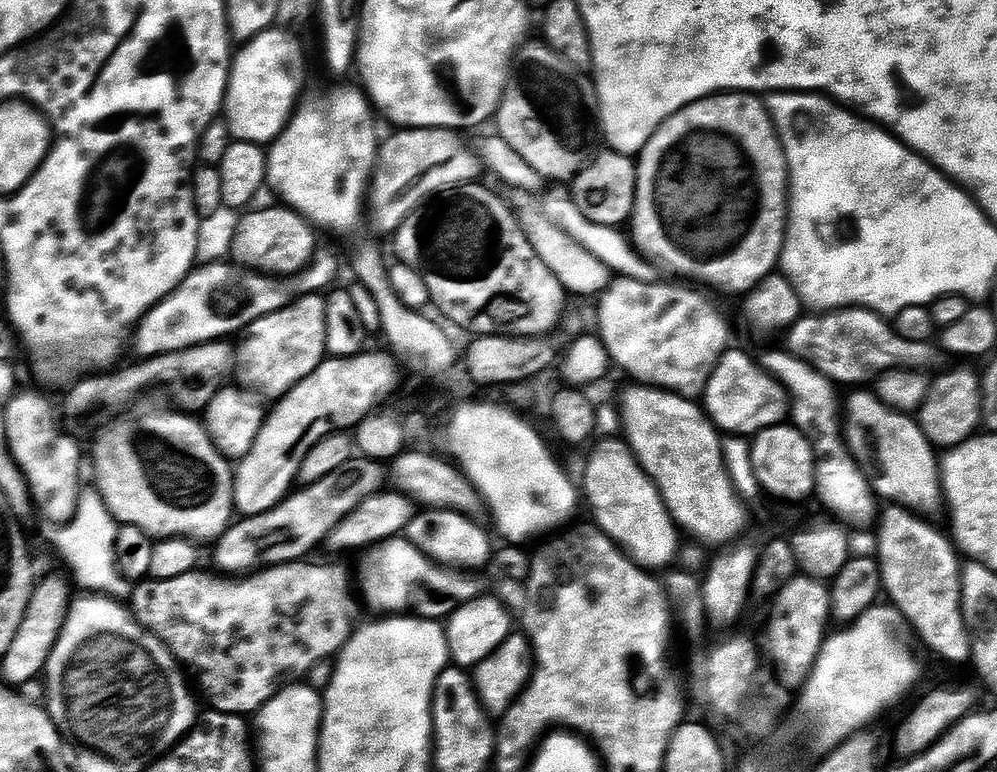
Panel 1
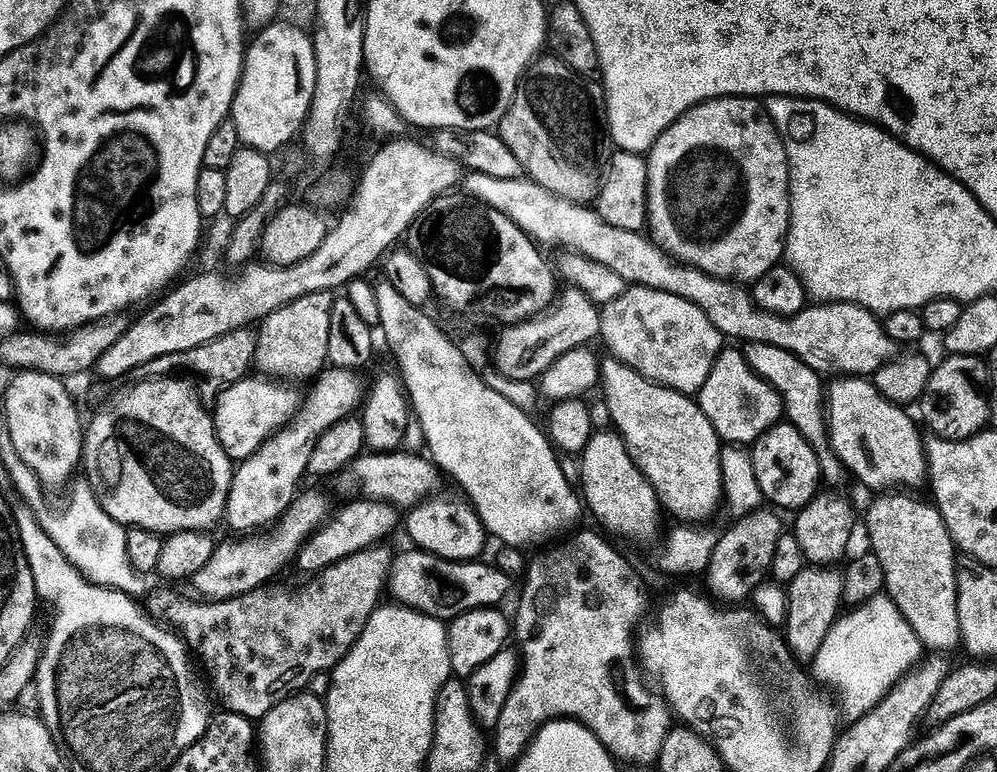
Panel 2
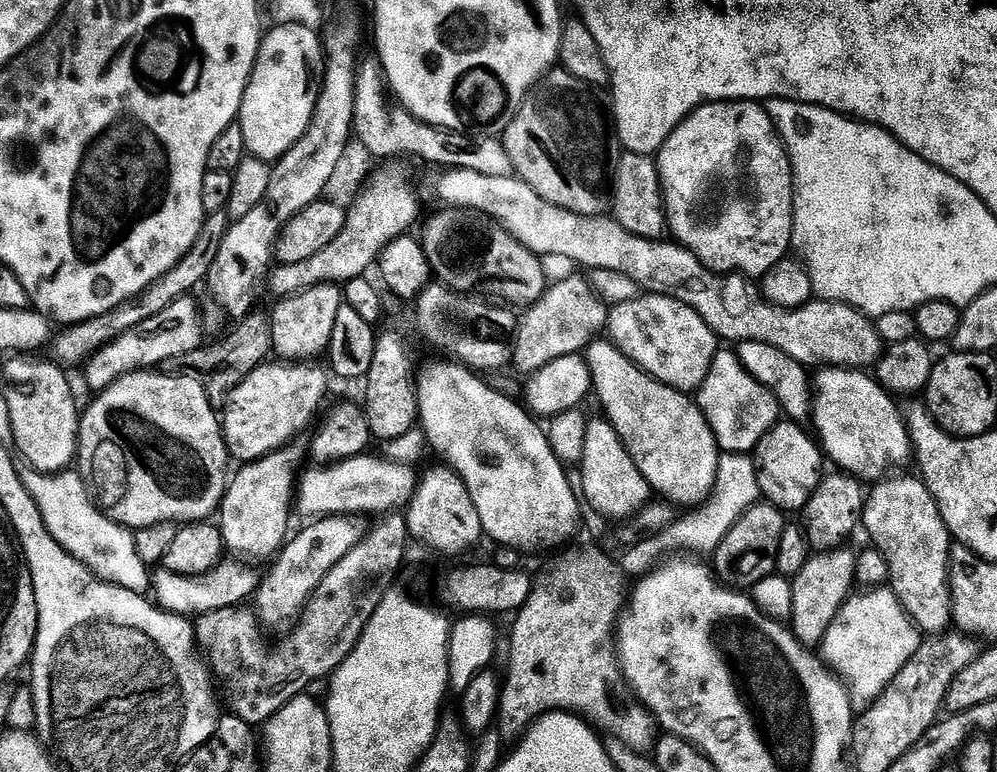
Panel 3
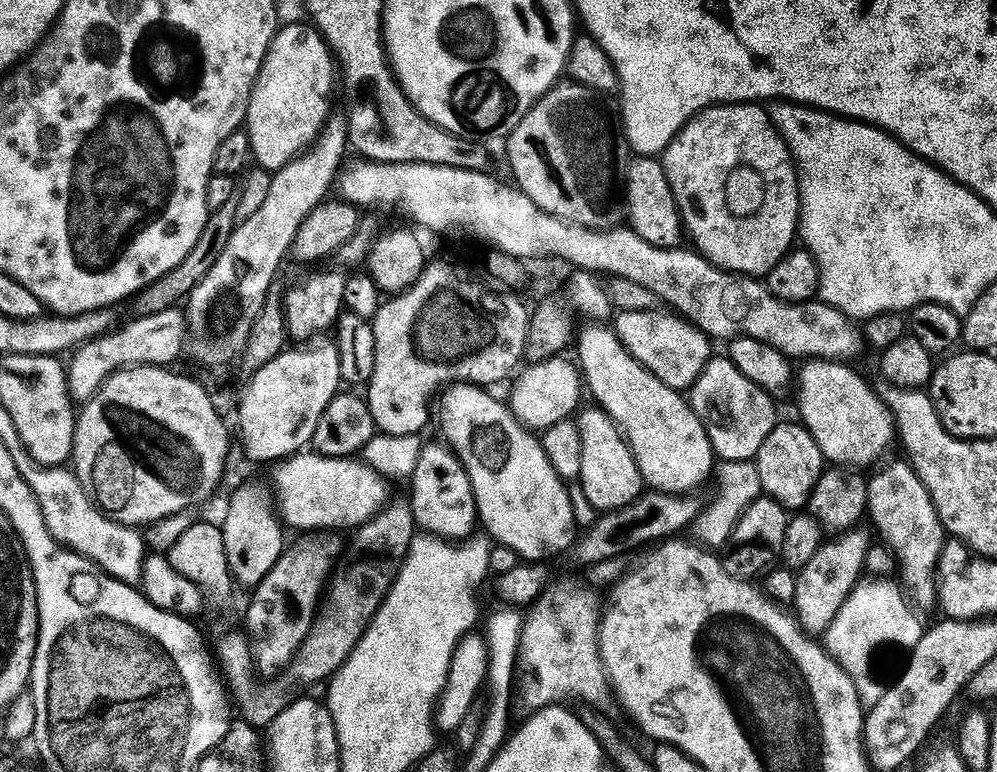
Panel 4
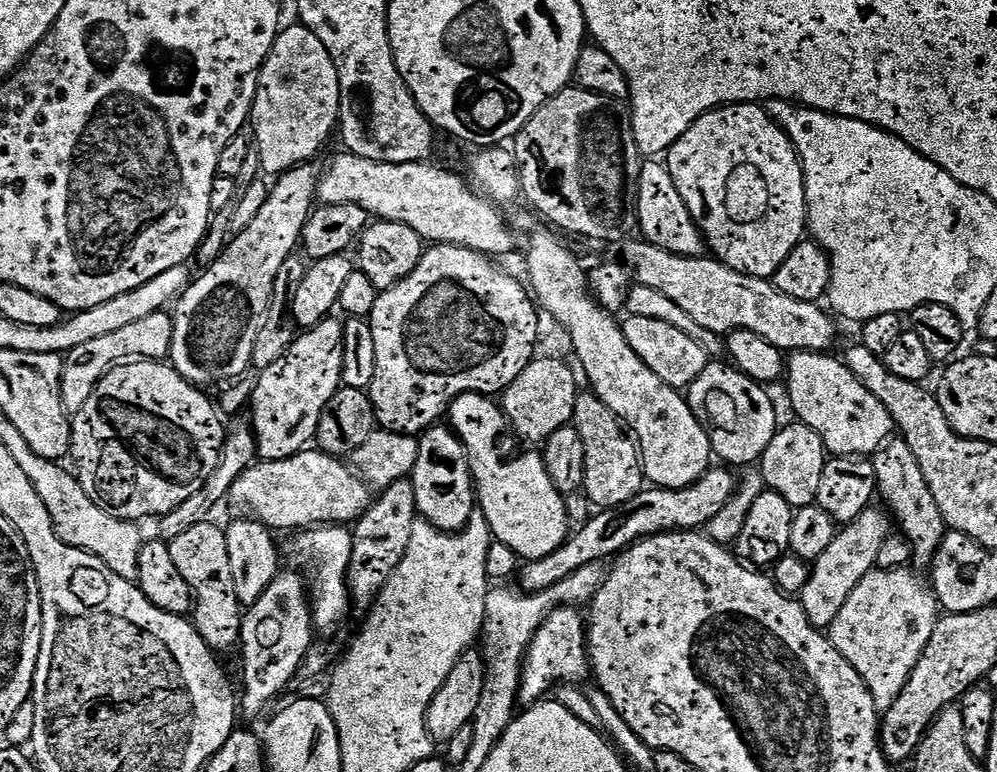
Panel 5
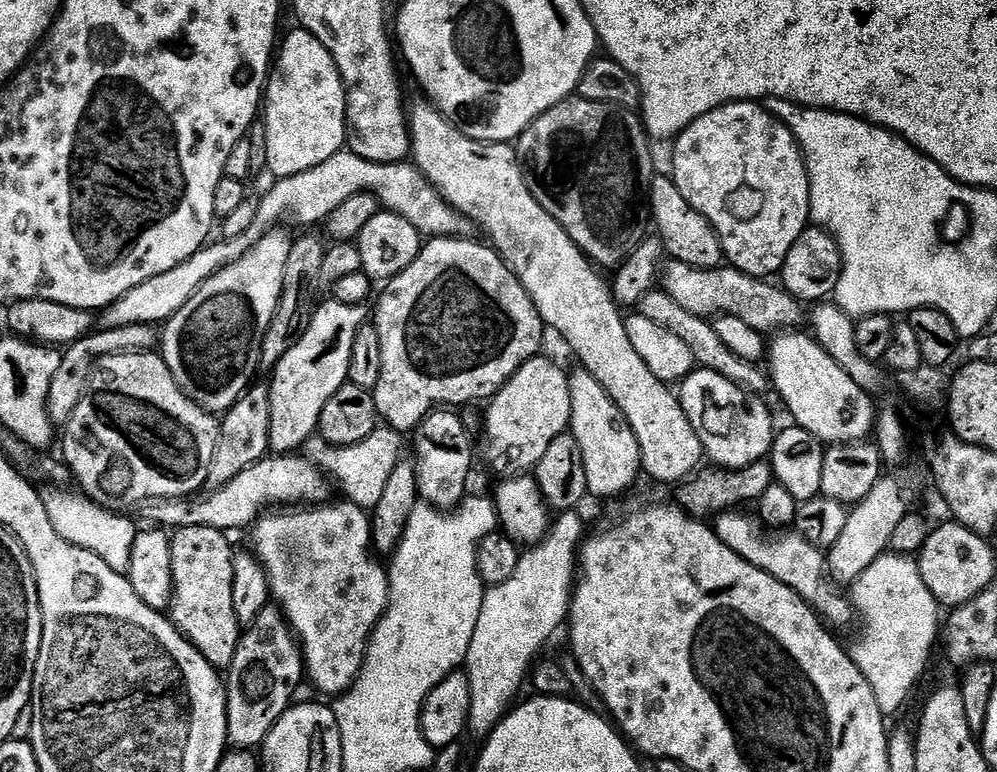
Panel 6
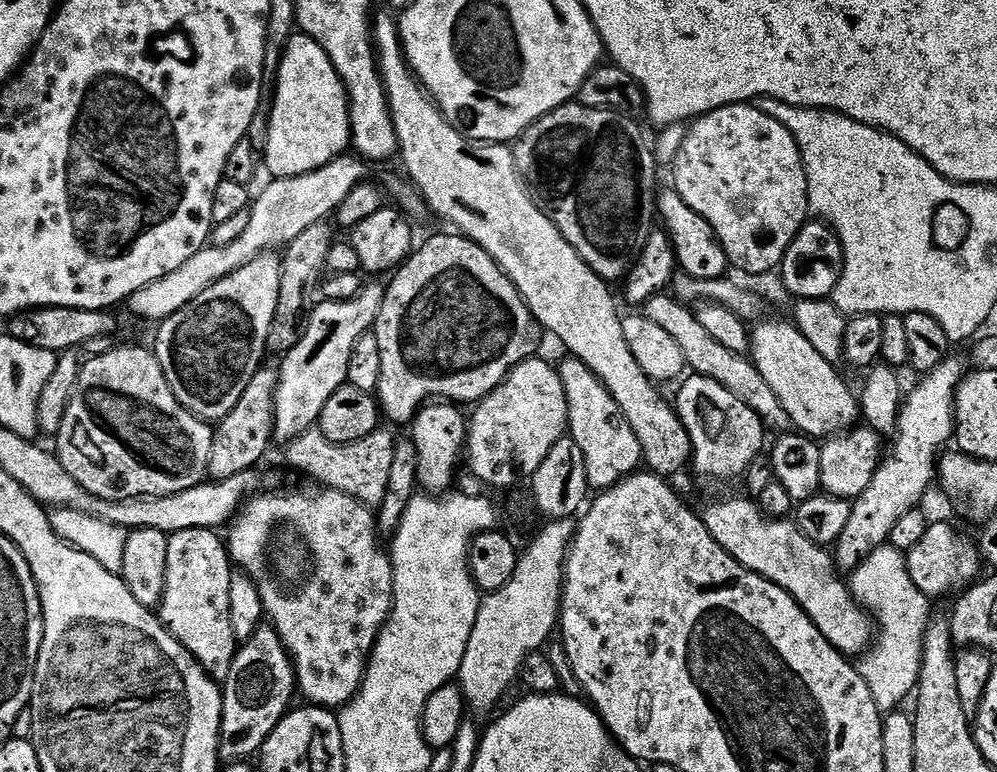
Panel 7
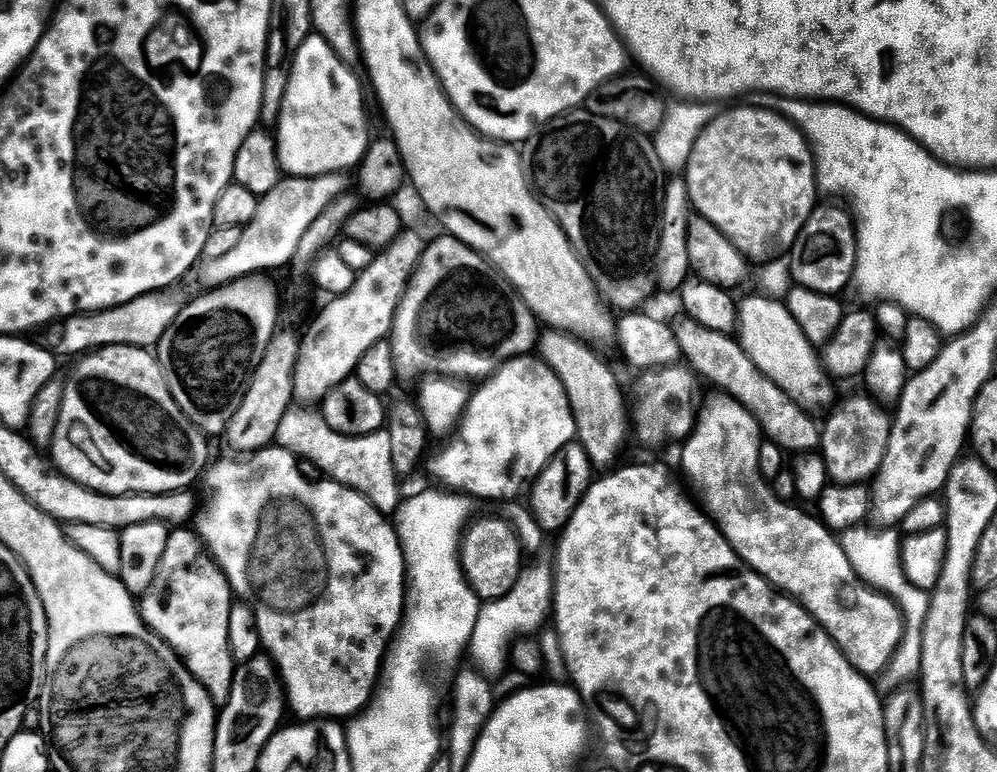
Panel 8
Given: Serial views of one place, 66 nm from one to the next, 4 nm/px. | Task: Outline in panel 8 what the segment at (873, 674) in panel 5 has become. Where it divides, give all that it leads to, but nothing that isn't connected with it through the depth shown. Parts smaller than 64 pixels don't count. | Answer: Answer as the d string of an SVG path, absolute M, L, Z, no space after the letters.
M868 526L848 528L842 533L842 543L846 558L852 563L852 569L856 575L870 588L883 592L900 607L900 615L903 617L903 636L900 645L892 655L888 667L882 673L882 680L889 684L889 689L896 690L907 680L915 681L920 675L920 663L922 662L922 626L926 622L928 613L929 593L923 588L914 586L910 578L904 573L904 563L900 557L902 536L896 530L876 530L871 532Z

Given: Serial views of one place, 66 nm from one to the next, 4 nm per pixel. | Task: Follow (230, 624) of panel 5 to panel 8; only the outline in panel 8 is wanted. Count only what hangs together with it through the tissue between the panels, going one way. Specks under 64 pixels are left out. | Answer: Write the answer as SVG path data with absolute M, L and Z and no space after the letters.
M180 526L169 531L165 553L162 554L158 573L159 583L164 583L168 593L165 596L148 594L139 601L140 615L149 628L157 632L166 643L180 653L180 659L187 664L196 679L212 694L217 705L224 705L230 698L232 675L236 673L237 661L232 659L230 642L230 610L234 603L232 583L217 563L216 557L209 551L208 545L201 539L199 531L191 527Z

